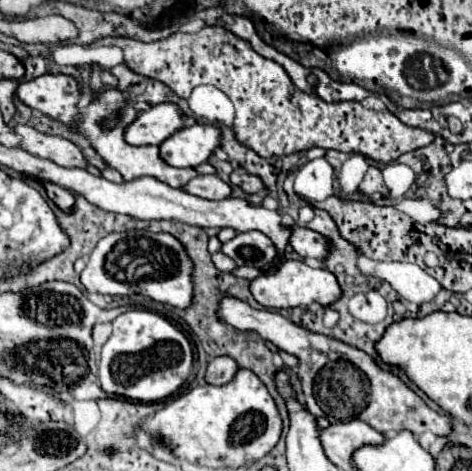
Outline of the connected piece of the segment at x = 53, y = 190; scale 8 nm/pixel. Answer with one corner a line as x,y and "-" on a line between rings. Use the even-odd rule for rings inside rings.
22,175
22,177
24,177
24,179
32,179
32,181
42,183
42,187
46,189
46,195
48,195
58,207
62,207
62,211
70,211
70,207
74,205
74,195
72,195
68,189
64,189
64,187
52,183
52,181
38,179
38,177
34,177
34,175

